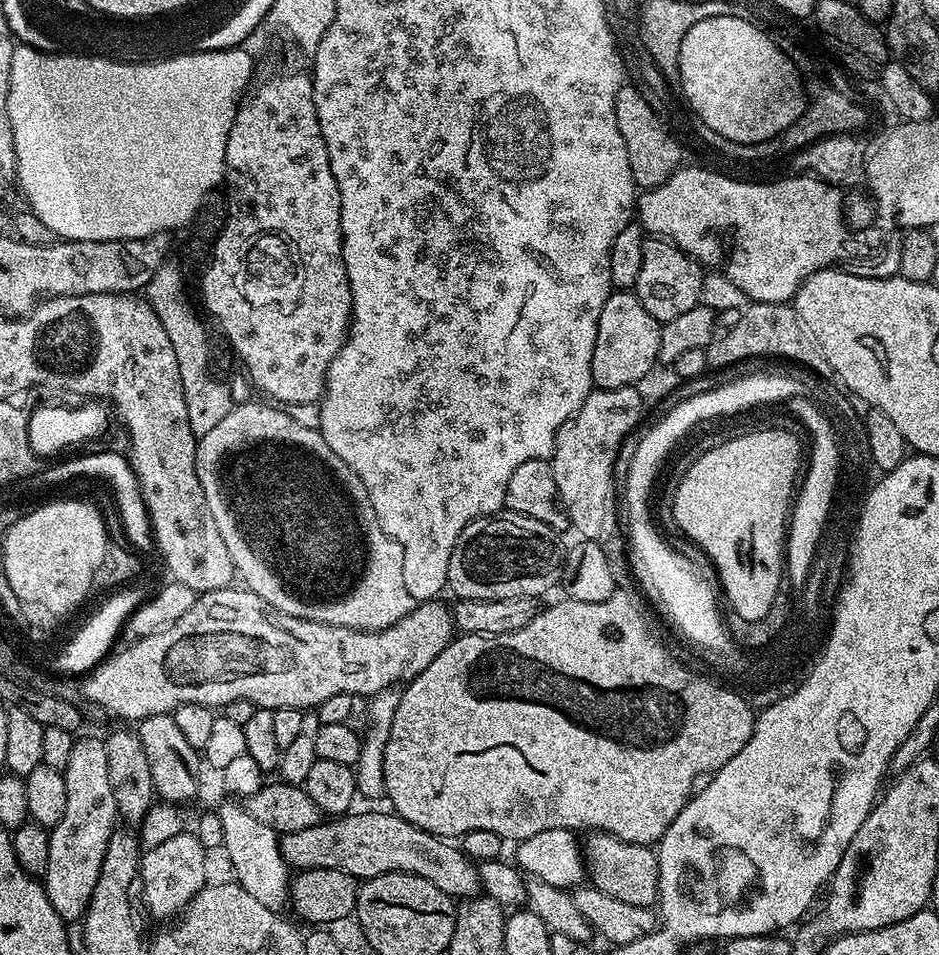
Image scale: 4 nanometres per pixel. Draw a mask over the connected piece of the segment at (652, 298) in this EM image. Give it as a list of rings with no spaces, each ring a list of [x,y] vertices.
[[[648,238],[642,246],[642,270],[638,270],[638,282],[634,291],[649,314],[655,320],[663,322],[678,318],[678,314],[686,314],[686,310],[694,310],[694,306],[701,303],[705,273],[702,265],[687,256],[678,245],[663,238]]]

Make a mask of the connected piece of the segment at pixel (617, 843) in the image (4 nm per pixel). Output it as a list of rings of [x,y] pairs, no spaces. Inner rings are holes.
[[[592,830],[587,836],[588,841],[583,841],[582,851],[591,887],[602,890],[602,894],[610,894],[610,898],[630,902],[630,906],[652,908],[660,895],[660,871],[656,852],[649,845],[626,842],[617,836],[609,836],[606,832]]]

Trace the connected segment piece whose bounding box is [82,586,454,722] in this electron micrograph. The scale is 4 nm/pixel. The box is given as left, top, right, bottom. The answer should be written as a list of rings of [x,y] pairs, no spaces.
[[[229,586],[219,588],[213,592],[199,593],[194,606],[190,606],[190,610],[186,610],[186,614],[182,614],[182,618],[178,618],[178,622],[174,622],[170,626],[166,626],[141,640],[133,640],[127,646],[124,646],[128,648],[122,649],[121,652],[114,653],[115,651],[113,651],[107,658],[101,659],[83,677],[85,698],[90,703],[97,704],[98,707],[105,708],[106,711],[113,712],[114,715],[121,716],[124,720],[133,720],[133,722],[145,720],[154,714],[170,714],[178,706],[182,706],[186,702],[222,706],[226,702],[249,700],[254,702],[257,708],[273,709],[281,708],[282,706],[294,706],[305,710],[315,709],[322,702],[326,702],[326,698],[330,698],[334,694],[350,694],[354,698],[361,698],[360,696],[371,698],[380,692],[389,691],[393,686],[396,686],[396,683],[399,685],[401,682],[411,680],[413,676],[418,675],[422,670],[426,670],[426,666],[430,666],[430,662],[434,662],[434,658],[438,658],[438,654],[442,654],[442,650],[446,650],[446,646],[454,638],[452,609],[447,603],[445,605],[440,604],[439,599],[417,603],[410,614],[406,614],[389,628],[381,628],[379,632],[366,632],[358,628],[343,628],[333,624],[323,624],[317,620],[303,620],[302,618],[287,616],[282,612],[266,610],[264,600],[258,594],[249,591],[244,586],[236,587]]]

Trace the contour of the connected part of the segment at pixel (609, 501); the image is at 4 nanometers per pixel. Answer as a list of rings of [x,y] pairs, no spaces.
[[[639,387],[605,388],[594,390],[582,402],[582,406],[562,426],[556,435],[556,445],[552,451],[551,465],[554,482],[558,486],[558,494],[564,503],[568,515],[568,523],[577,528],[583,539],[597,541],[601,532],[608,525],[610,516],[618,514],[618,489],[614,482],[614,462],[626,434],[641,423],[640,415],[644,412],[644,400],[640,397]]]

